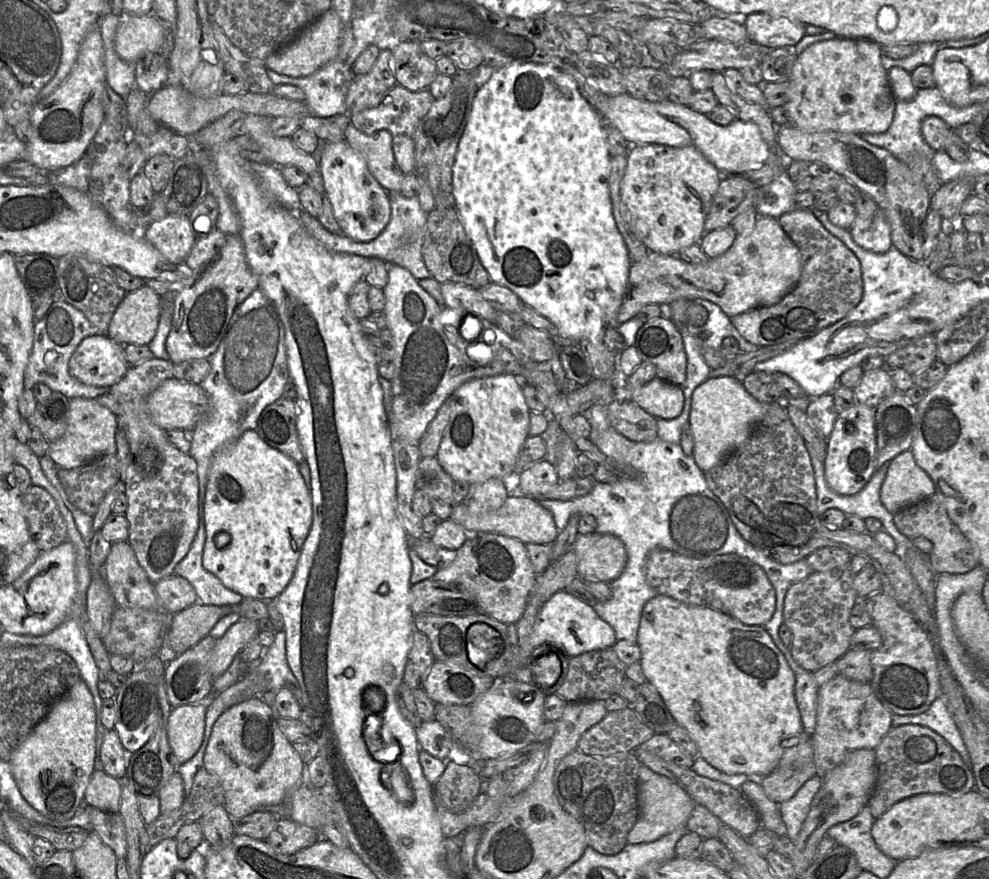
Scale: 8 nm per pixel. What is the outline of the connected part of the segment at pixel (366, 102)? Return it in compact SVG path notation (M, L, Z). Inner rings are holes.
M381 50L371 70L353 78L345 98L346 115L377 107L396 84L393 52Z

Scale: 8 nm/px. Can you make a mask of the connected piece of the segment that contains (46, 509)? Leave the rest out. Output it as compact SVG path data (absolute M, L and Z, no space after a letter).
M32 485L21 499L30 536L41 552L68 540L66 523L47 490Z

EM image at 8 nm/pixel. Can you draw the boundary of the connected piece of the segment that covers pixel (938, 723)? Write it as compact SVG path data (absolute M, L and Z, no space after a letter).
M940 694L924 712L916 715L892 714L892 727L917 724L928 727L942 736L971 768L971 760L964 740Z

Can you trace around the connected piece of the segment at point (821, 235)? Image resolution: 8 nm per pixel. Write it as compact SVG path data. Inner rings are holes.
M797 207L777 220L801 252L802 273L793 289L776 304L730 317L740 335L758 347L813 336L844 318L861 301L863 295L859 260L823 226L810 209Z

